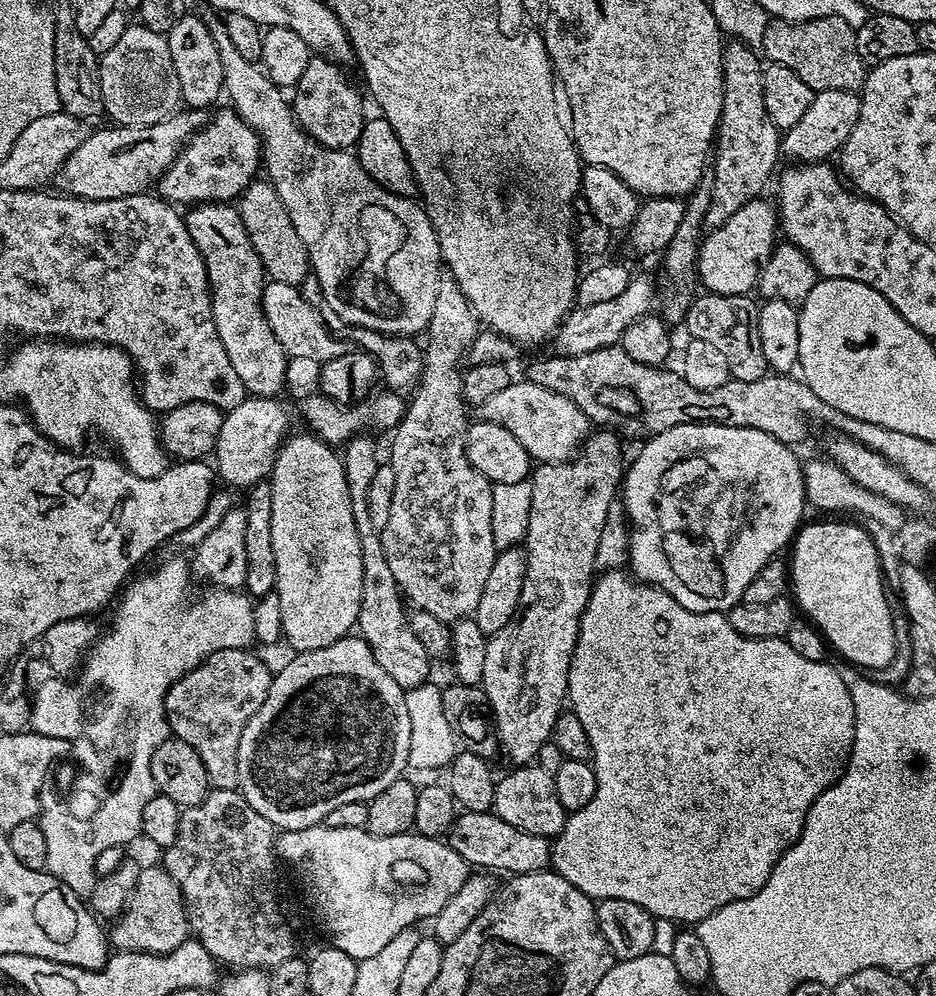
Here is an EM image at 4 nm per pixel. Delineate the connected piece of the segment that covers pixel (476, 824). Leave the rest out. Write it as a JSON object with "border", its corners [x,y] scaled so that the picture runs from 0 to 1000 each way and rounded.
{"border":[[[493,814],[488,818],[487,824],[483,826],[481,846],[484,853],[505,872],[526,873],[521,871],[531,871],[534,876],[543,876],[542,878],[582,874],[592,859],[592,851],[588,846],[587,840],[562,837],[562,833],[549,833],[549,829],[544,829],[542,825],[536,825],[536,821],[532,821],[525,814],[517,816]]]}

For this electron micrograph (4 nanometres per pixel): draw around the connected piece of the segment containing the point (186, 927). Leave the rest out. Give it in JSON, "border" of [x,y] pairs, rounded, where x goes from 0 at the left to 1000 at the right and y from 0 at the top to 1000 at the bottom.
{"border":[[[171,869],[155,870],[150,877],[145,894],[141,897],[132,919],[127,921],[119,932],[119,951],[130,956],[178,958],[185,956],[190,950],[194,950],[194,946],[203,940],[203,925],[197,899],[183,878]]]}

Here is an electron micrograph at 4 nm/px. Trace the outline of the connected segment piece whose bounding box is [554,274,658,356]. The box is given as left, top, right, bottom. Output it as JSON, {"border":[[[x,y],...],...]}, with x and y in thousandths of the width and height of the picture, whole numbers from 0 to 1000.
{"border":[[[676,276],[675,282],[652,303],[626,305],[611,310],[604,318],[601,324],[594,331],[592,338],[593,356],[616,357],[630,355],[635,351],[652,349],[663,344],[666,333],[682,319],[693,316],[698,312],[697,304],[703,301],[703,289],[697,286],[692,277]]]}

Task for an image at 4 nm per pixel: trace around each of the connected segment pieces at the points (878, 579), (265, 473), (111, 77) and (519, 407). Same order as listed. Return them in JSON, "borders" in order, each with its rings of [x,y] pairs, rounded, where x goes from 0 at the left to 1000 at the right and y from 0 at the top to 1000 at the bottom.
{"borders":[[[[885,520],[881,526],[863,526],[851,533],[844,555],[844,590],[854,613],[880,637],[890,652],[893,651],[910,667],[920,667],[924,673],[947,669],[955,661],[957,647],[952,612],[948,606],[944,588],[947,578],[941,573],[939,556],[926,532],[916,526],[896,526],[896,521]]],[[[262,400],[254,408],[239,414],[237,436],[233,436],[229,455],[229,470],[243,489],[267,492],[290,479],[299,450],[310,437],[308,414],[298,404],[295,400]]],[[[142,23],[130,39],[107,57],[107,85],[111,112],[116,121],[129,129],[159,129],[178,120],[193,107],[190,74],[186,74],[186,58],[182,58],[178,35]]],[[[549,382],[543,386],[535,394],[528,396],[521,400],[519,404],[511,408],[512,421],[526,424],[528,427],[536,428],[545,436],[549,436],[549,440],[562,448],[564,458],[568,459],[574,465],[603,465],[611,461],[619,455],[624,443],[630,437],[630,424],[626,420],[626,416],[622,416],[622,412],[614,408],[611,401],[600,399],[600,396],[594,396],[590,392],[584,392],[581,388],[575,388],[565,382]]]]}

